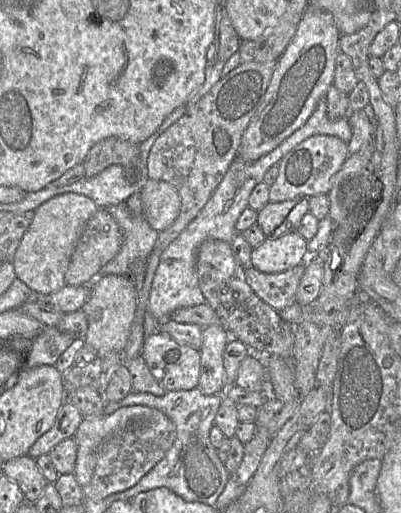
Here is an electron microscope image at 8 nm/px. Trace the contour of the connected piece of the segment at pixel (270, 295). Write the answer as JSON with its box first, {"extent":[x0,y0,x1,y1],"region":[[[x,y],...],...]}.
{"extent":[245,263,306,311],"region":[[[306,263],[287,271],[267,274],[253,266],[245,266],[247,283],[254,293],[276,311],[281,311],[294,303]]]}

